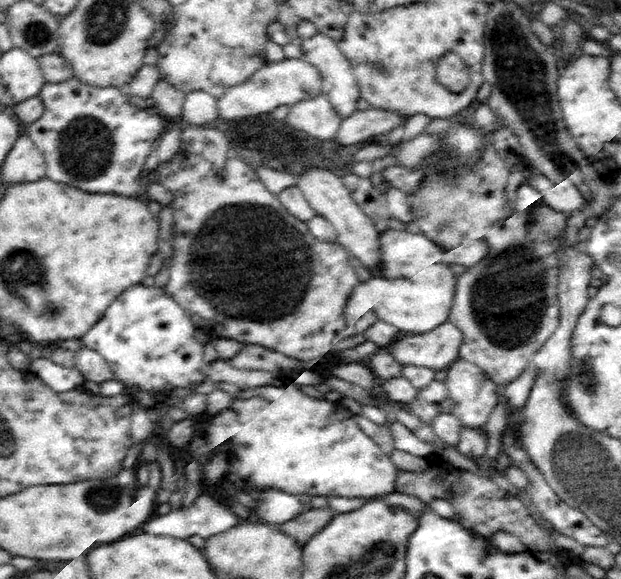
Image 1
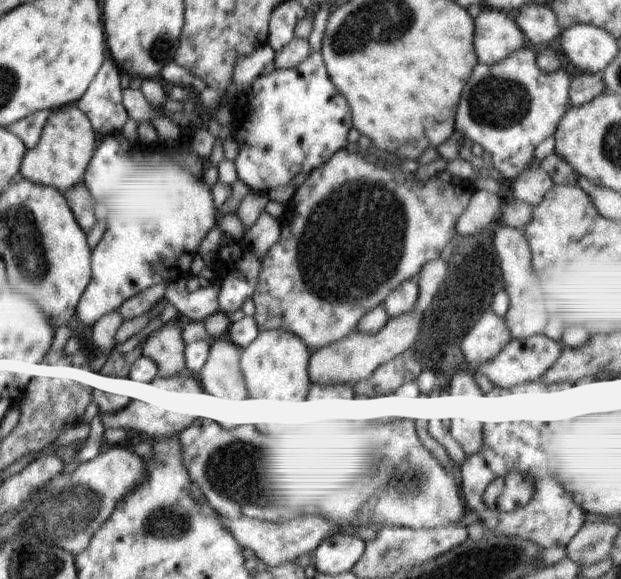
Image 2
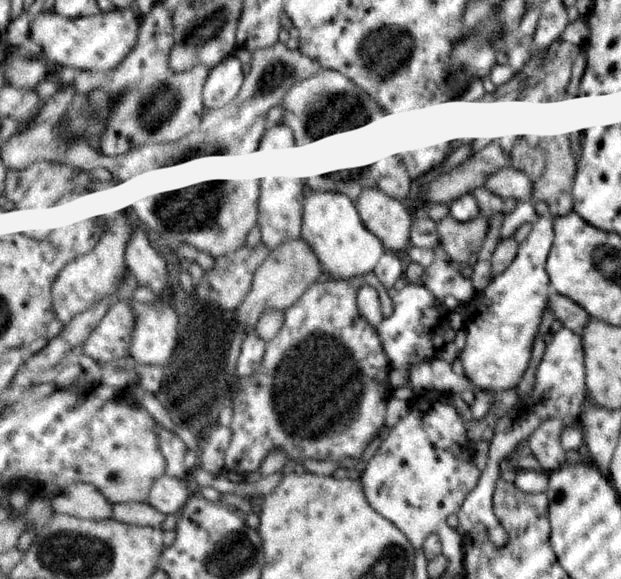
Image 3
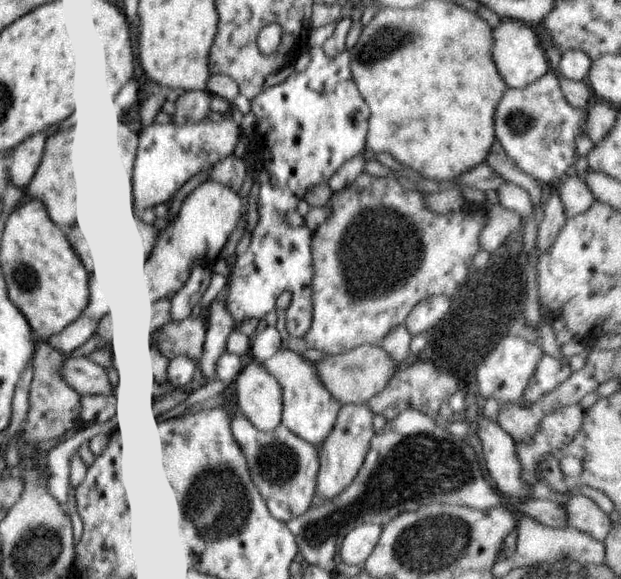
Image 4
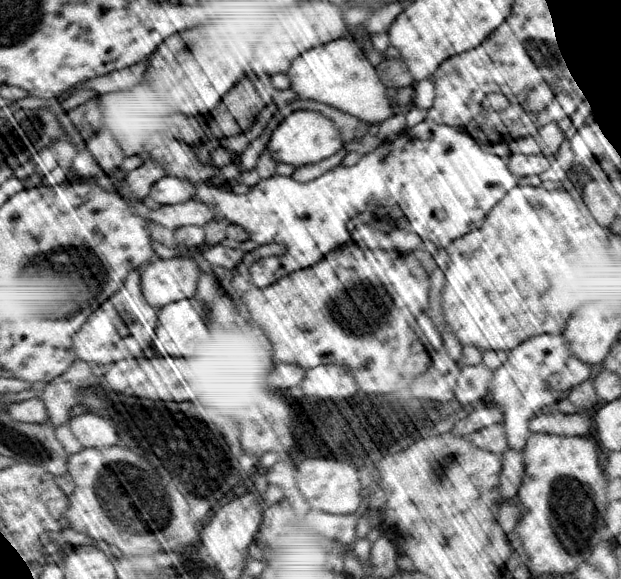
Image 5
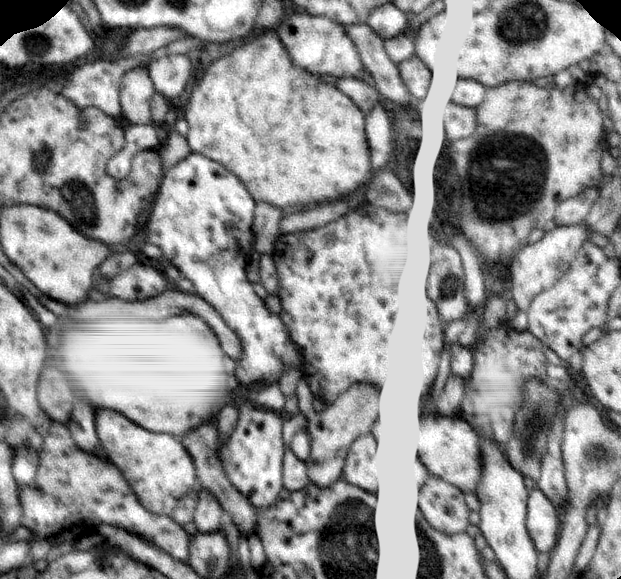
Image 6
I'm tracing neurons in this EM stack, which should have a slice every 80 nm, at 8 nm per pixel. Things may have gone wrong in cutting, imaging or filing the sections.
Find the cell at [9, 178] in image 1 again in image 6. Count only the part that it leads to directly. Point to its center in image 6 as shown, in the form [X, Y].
[319, 44]

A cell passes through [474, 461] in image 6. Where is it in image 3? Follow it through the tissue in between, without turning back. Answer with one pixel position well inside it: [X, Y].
[331, 228]

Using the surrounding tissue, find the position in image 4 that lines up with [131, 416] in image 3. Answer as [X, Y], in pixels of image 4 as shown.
[569, 287]

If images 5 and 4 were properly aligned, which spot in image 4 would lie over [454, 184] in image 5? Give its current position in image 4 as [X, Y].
[320, 109]

